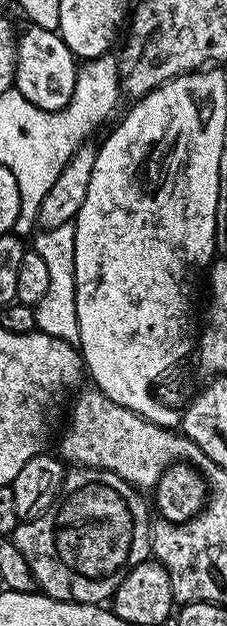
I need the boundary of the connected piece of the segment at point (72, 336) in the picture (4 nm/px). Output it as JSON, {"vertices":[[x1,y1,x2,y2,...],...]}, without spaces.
{"vertices":[[68,222,60,227,39,232,41,238,36,252,48,267,48,291,44,299,34,306,34,324,37,332,46,333,56,339,64,339,69,345,77,346,80,339,80,323,76,319,76,259,75,227]]}

